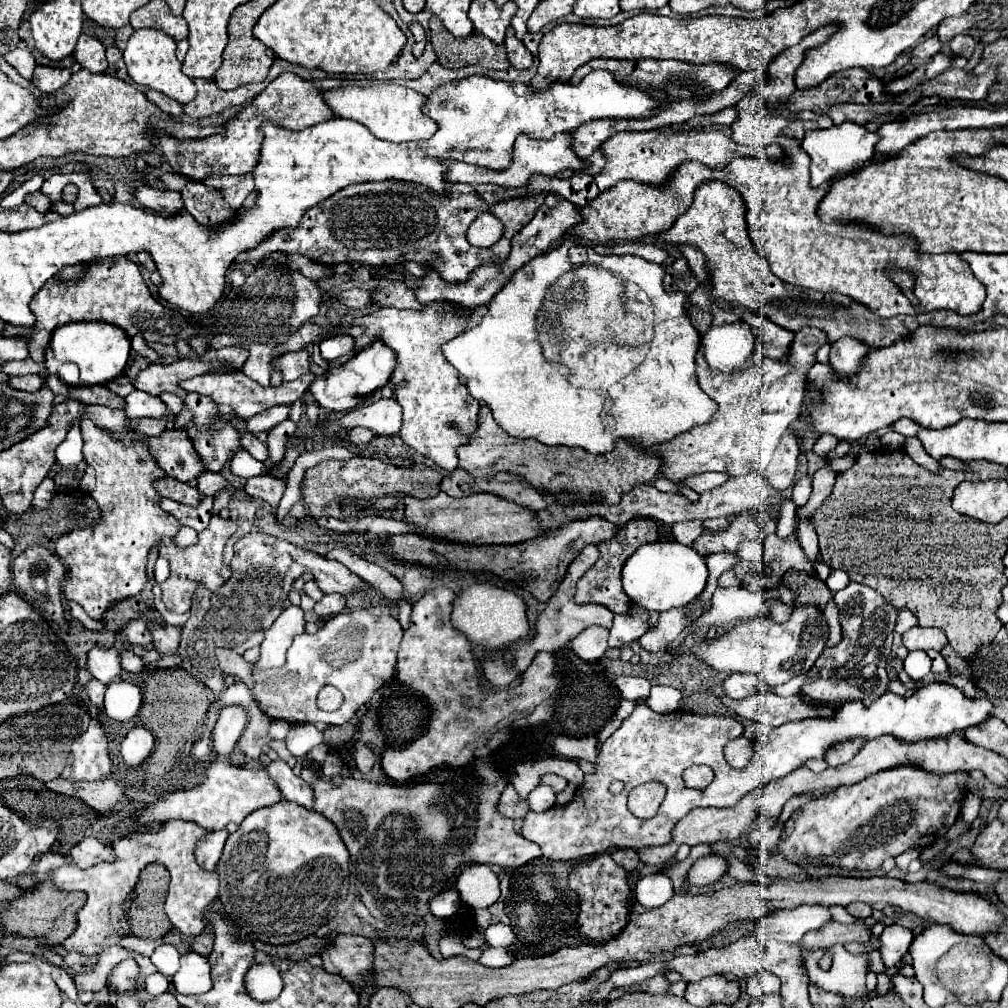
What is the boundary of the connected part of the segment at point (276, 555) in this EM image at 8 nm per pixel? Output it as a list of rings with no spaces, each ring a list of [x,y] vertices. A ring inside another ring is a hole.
[[[248,533],[246,537],[238,539],[238,543],[234,545],[234,559],[230,563],[232,567],[232,579],[226,581],[226,585],[222,585],[218,597],[212,595],[212,607],[210,611],[206,613],[206,631],[210,633],[210,637],[214,639],[216,647],[228,647],[236,653],[244,653],[256,645],[262,643],[264,639],[264,631],[276,621],[276,617],[284,611],[286,607],[286,597],[288,597],[288,591],[292,587],[292,583],[308,569],[314,573],[318,585],[320,585],[320,591],[322,593],[342,593],[342,595],[348,595],[352,593],[354,589],[360,589],[360,587],[368,587],[366,581],[362,581],[358,575],[354,575],[348,567],[344,567],[342,563],[338,561],[332,561],[332,559],[326,559],[326,557],[318,557],[316,553],[308,553],[288,541],[282,541],[274,535],[266,535],[266,533]]]

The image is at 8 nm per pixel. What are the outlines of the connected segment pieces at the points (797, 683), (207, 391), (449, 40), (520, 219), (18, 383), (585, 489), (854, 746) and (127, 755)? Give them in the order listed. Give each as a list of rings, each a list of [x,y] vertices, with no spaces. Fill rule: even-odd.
[[[808,675],[794,677],[794,679],[790,679],[790,683],[782,683],[782,685],[766,685],[766,683],[760,683],[762,685],[760,693],[776,693],[776,695],[782,695],[782,697],[796,695],[796,693],[800,693],[800,687],[806,683],[806,679],[808,679]]]
[[[234,371],[234,373],[226,373],[226,375],[200,375],[200,377],[192,377],[192,379],[186,379],[186,381],[180,381],[178,385],[186,391],[186,393],[200,393],[200,395],[206,395],[210,397],[216,405],[218,405],[218,419],[222,421],[232,421],[234,417],[238,419],[250,419],[270,407],[276,407],[276,405],[292,405],[296,399],[300,399],[310,383],[314,381],[314,375],[312,373],[306,373],[302,375],[300,379],[296,381],[290,381],[290,383],[284,383],[282,387],[262,387],[258,385],[254,379],[242,375],[240,371]]]
[[[430,19],[430,43],[438,57],[438,63],[446,69],[460,69],[464,65],[478,63],[486,69],[508,69],[508,57],[504,45],[494,45],[480,33],[472,33],[466,39],[454,37],[438,21]]]
[[[378,181],[378,183],[362,183],[362,185],[348,185],[346,189],[338,191],[330,201],[322,201],[322,205],[316,205],[314,209],[306,211],[306,217],[302,217],[298,229],[282,229],[282,233],[274,233],[274,237],[268,237],[262,245],[258,245],[256,251],[248,253],[252,259],[262,259],[266,253],[272,251],[282,251],[282,253],[300,253],[312,261],[324,263],[324,265],[336,265],[344,261],[358,261],[366,263],[370,267],[390,267],[398,265],[404,261],[414,261],[418,265],[426,265],[428,269],[436,271],[442,281],[446,283],[464,283],[470,279],[472,271],[482,267],[482,265],[502,265],[506,261],[506,255],[510,253],[510,239],[534,217],[538,207],[542,205],[544,197],[548,191],[538,193],[538,195],[524,195],[518,199],[510,201],[500,201],[498,205],[486,205],[474,191],[472,185],[458,183],[452,185],[454,197],[434,197],[430,189],[422,189],[420,185],[406,185],[406,181]],[[482,213],[494,213],[502,225],[504,225],[504,235],[502,239],[488,247],[488,249],[478,249],[472,247],[466,239],[466,229],[468,225]]]
[[[24,375],[24,377],[12,377],[10,385],[20,391],[36,391],[44,387],[44,379],[40,375]]]
[[[486,405],[480,407],[476,433],[470,435],[468,443],[458,447],[456,455],[458,467],[468,471],[472,477],[490,477],[506,471],[518,475],[536,491],[544,495],[550,493],[560,505],[574,505],[574,501],[584,505],[618,505],[624,493],[638,483],[650,483],[658,477],[660,469],[660,459],[656,455],[634,447],[630,441],[616,441],[614,449],[604,455],[592,455],[584,449],[538,445],[536,441],[518,441],[516,437],[510,437],[498,429],[498,423],[494,417],[490,417],[490,409],[486,409]]]
[[[862,739],[840,741],[840,743],[832,745],[832,747],[826,751],[824,761],[828,763],[828,767],[838,767],[840,763],[848,763],[862,747],[864,747],[864,741],[862,741]]]
[[[134,727],[122,741],[122,757],[128,767],[140,765],[154,749],[154,737],[144,727]]]

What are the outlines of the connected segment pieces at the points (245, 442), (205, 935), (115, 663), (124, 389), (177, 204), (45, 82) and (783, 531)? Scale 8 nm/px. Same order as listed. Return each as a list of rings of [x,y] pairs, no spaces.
[[[242,435],[242,447],[254,457],[254,459],[258,459],[258,461],[266,461],[268,457],[270,457],[270,453],[268,453],[268,445],[266,443],[262,443],[262,441],[258,441],[254,435]]]
[[[206,925],[204,927],[204,931],[200,933],[200,935],[196,935],[194,937],[194,941],[190,939],[190,951],[194,951],[194,953],[200,953],[200,955],[210,955],[212,953],[212,945],[214,943],[214,933],[212,933],[212,927],[210,925]]]
[[[116,641],[114,647],[110,649],[102,649],[102,647],[96,647],[88,653],[88,671],[104,685],[108,685],[116,675],[120,675],[122,667],[120,667],[120,657],[118,653],[122,649],[130,649],[128,643],[124,641]]]
[[[118,375],[116,379],[112,379],[112,381],[104,383],[104,387],[106,387],[106,389],[110,389],[112,393],[120,395],[120,397],[126,397],[128,393],[132,393],[132,391],[134,391],[134,387],[132,387],[128,381],[130,381],[130,379],[128,379],[126,375]]]
[[[142,185],[134,193],[134,197],[140,205],[144,205],[152,211],[158,211],[158,213],[178,215],[184,209],[184,201],[182,201],[178,191],[168,191],[168,189],[156,189],[156,187]]]
[[[38,65],[34,69],[32,83],[42,91],[42,93],[54,93],[62,89],[70,81],[70,69],[54,69],[54,67],[44,67]]]
[[[786,499],[780,503],[780,519],[778,519],[776,535],[780,539],[788,539],[794,531],[794,521],[796,521],[796,505],[790,499]]]

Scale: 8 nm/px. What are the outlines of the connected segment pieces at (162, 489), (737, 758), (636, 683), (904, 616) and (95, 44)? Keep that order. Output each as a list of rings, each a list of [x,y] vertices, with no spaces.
[[[166,477],[166,479],[156,481],[156,489],[158,489],[158,493],[162,497],[168,497],[168,499],[174,499],[178,503],[192,505],[192,507],[196,507],[200,503],[200,497],[202,497],[196,487],[190,487],[188,483],[176,481],[172,477]]]
[[[738,737],[724,747],[724,757],[734,769],[744,769],[752,759],[752,751],[752,741],[748,741],[746,737]]]
[[[620,675],[614,679],[614,685],[620,691],[620,695],[630,701],[646,701],[648,693],[650,693],[650,681],[642,679],[642,677]]]
[[[900,609],[898,610],[898,617],[896,619],[894,630],[902,635],[902,633],[906,633],[908,629],[916,627],[916,623],[918,623],[918,619],[912,615],[910,610]]]
[[[80,35],[78,43],[76,43],[76,49],[74,49],[74,57],[76,61],[92,71],[92,73],[104,73],[106,67],[108,67],[108,61],[106,61],[106,55],[104,55],[104,47],[98,39],[90,37],[90,35]]]

